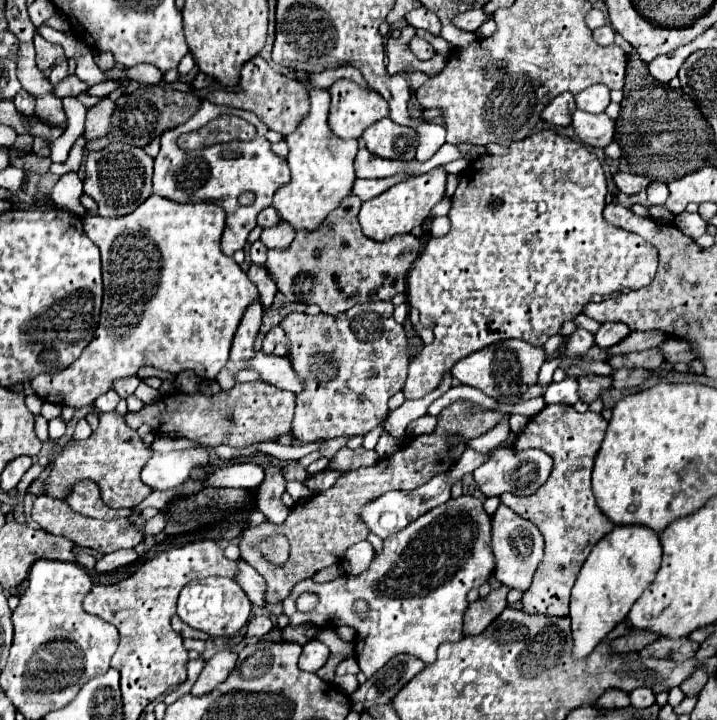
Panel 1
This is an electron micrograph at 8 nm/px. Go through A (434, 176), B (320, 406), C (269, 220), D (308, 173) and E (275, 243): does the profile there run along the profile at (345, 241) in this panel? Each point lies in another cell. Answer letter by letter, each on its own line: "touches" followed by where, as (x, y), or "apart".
A: touches (369, 237)
B: touches (354, 305)
C: apart
D: touches (325, 217)
E: touches (286, 248)

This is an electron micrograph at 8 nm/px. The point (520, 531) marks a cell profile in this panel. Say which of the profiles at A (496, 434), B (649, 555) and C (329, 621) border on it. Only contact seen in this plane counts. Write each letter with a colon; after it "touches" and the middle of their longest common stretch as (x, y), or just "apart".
A: apart
B: apart
C: touches (491, 547)

